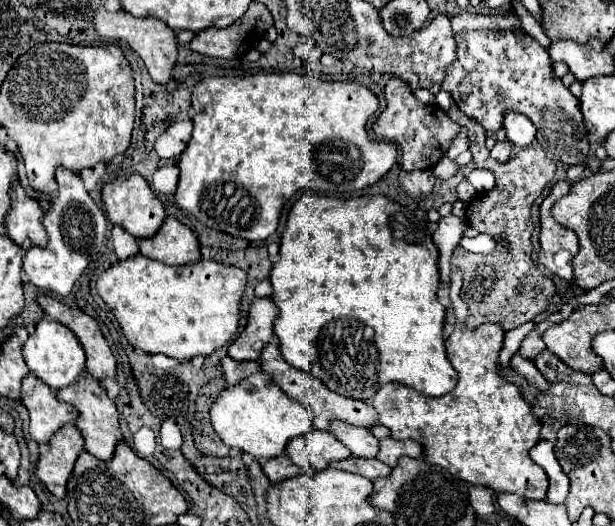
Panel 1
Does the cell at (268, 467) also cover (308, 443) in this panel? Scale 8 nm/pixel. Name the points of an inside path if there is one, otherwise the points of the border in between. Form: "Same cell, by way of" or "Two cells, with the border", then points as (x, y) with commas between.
Two cells, with the border (285, 453), (293, 462), (295, 462), (295, 464), (298, 464), (299, 466), (301, 466), (301, 468), (304, 468), (305, 472)

